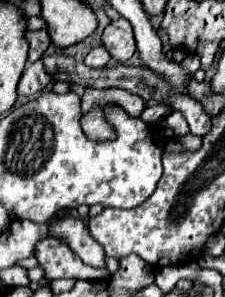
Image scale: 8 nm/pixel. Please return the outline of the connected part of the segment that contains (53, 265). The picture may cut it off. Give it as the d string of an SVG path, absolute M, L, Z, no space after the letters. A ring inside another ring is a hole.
M57 237L43 239L37 245L35 257L37 257L39 265L45 269L45 277L51 281L61 279L61 277L101 281L101 279L109 277L109 273L105 269L101 271L101 269L81 263L81 259L77 259L77 255L73 255L73 251L69 251L69 247L65 247L65 243L61 243L61 239L57 239Z

